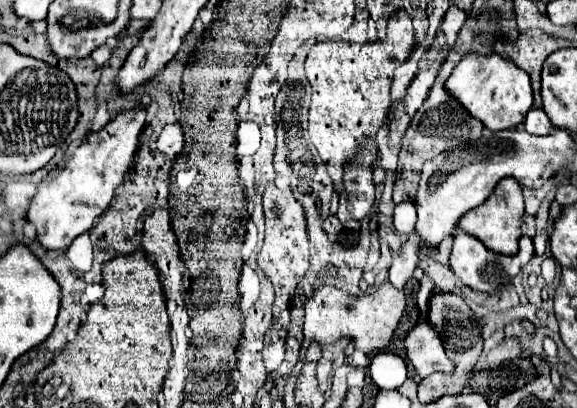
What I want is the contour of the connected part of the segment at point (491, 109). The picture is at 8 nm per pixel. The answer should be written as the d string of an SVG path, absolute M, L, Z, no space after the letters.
M498 54L490 56L466 56L452 72L446 84L448 92L462 102L462 106L486 128L492 132L510 130L524 122L528 110L532 108L534 96L530 86L530 76L522 68L514 66L510 60L500 58Z

